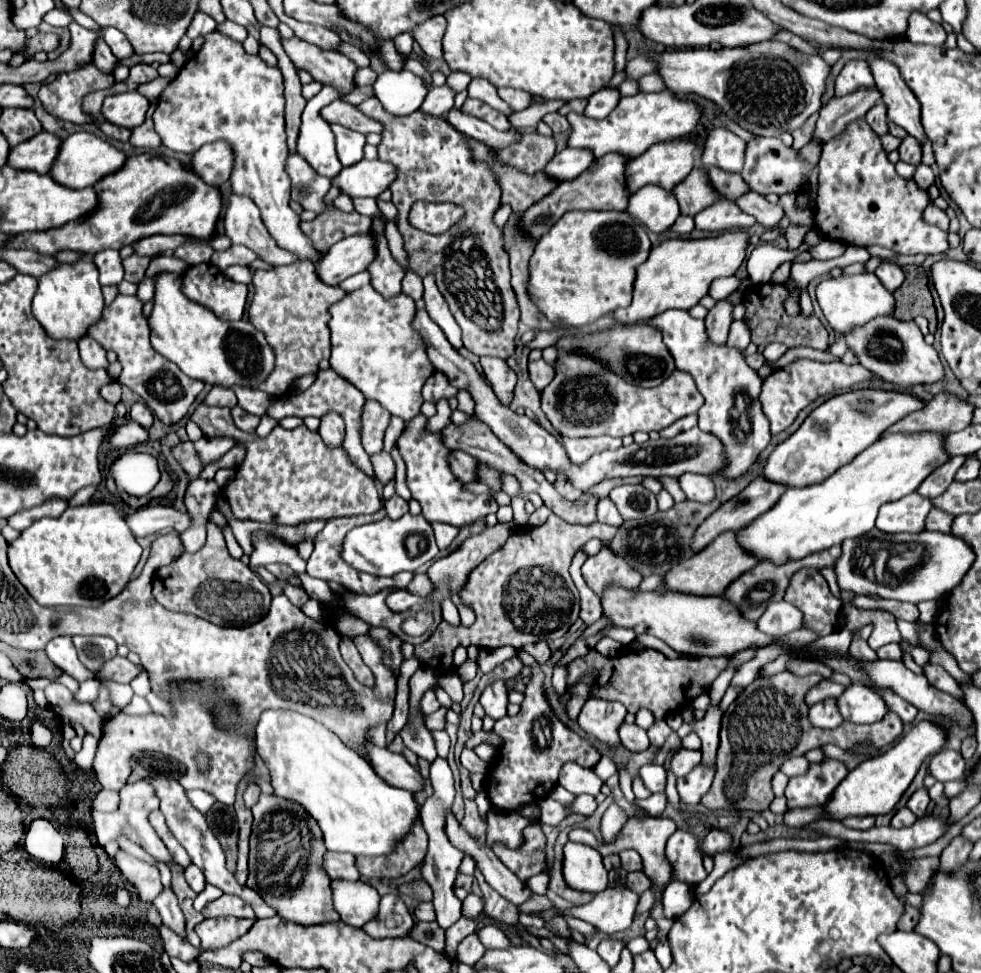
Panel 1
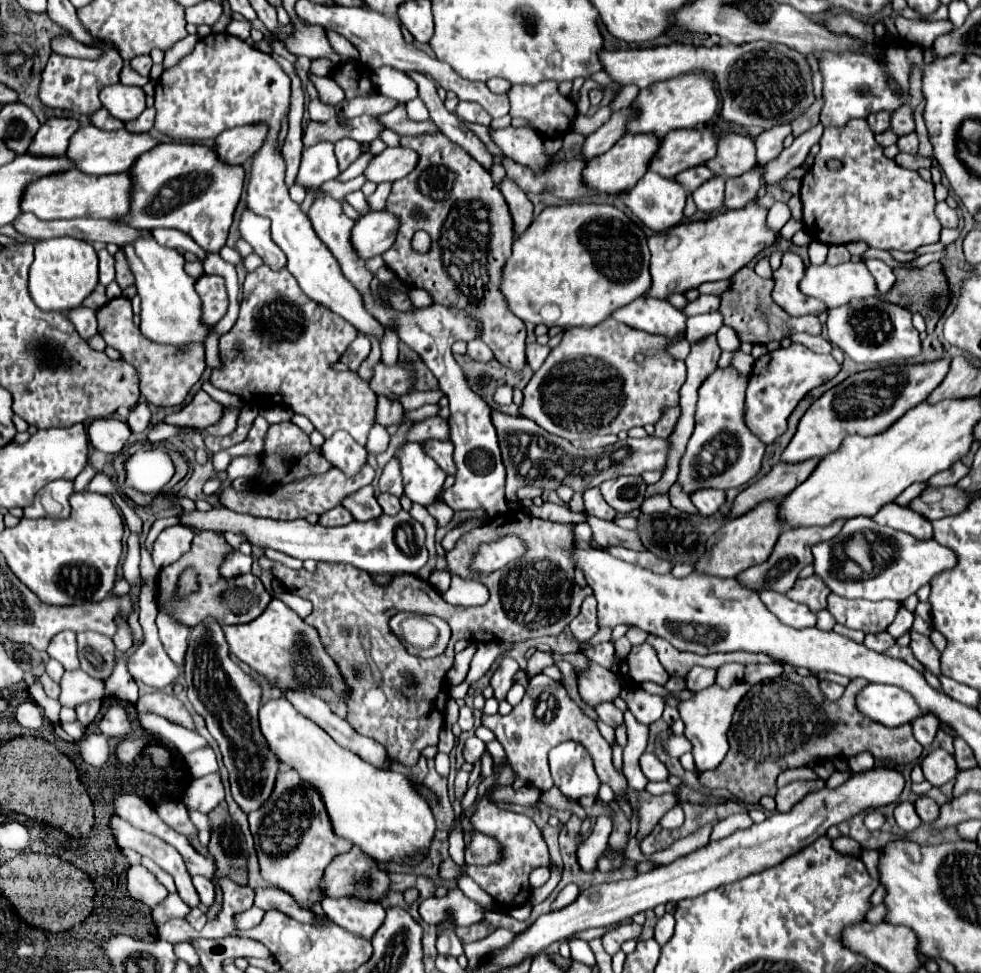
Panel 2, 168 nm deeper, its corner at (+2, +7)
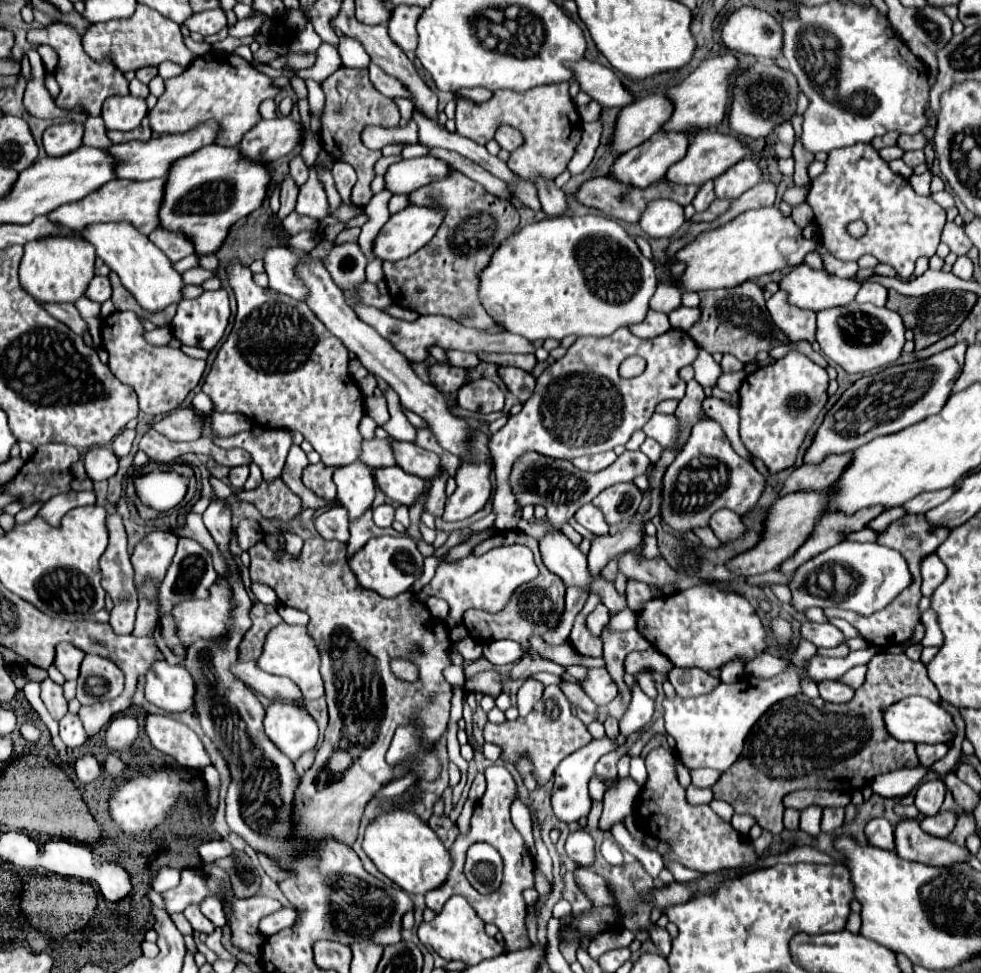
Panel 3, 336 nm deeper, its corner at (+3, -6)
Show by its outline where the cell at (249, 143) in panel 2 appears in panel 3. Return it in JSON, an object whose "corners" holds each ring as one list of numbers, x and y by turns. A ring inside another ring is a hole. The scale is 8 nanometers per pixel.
{"corners":[[292,118,260,120,242,138,240,150,246,158,272,162,298,148,302,138,304,138,304,128,300,122,294,122]]}

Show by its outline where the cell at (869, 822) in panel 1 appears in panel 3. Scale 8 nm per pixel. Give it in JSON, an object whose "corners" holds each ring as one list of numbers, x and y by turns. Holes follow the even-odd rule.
{"corners":[[874,818,866,826,868,842,876,848,894,850,894,826,886,818]]}

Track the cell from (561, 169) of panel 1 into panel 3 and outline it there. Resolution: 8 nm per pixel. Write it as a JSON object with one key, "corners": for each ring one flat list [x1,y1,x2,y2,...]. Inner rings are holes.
{"corners":[[652,94,646,100,626,106,616,120,616,138,612,138,612,150,622,154,642,144,654,132,658,132,670,116,672,102,666,94]]}

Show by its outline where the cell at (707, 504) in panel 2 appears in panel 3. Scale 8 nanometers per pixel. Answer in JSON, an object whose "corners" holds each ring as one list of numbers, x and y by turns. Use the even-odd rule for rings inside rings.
{"corners":[[718,510,712,518,710,518,710,528,714,530,714,534,722,540,722,542,732,542,738,540,744,532,746,526,740,520,740,516,732,510]]}

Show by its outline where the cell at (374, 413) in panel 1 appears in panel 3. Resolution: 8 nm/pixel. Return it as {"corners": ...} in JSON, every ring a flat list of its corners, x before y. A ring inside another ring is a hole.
{"corners":[[230,260,226,266,228,282,238,302,238,314,228,340,218,350,218,356,202,384,214,404,214,412,238,412,262,428,298,430,320,454,326,466,344,466,360,456,358,422,364,416,362,392,354,378,348,376,346,346,298,300,276,294,270,288,260,288,252,280,252,272,240,260]]}

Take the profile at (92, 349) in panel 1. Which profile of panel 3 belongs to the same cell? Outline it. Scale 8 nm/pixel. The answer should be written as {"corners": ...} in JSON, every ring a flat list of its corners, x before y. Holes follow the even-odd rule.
{"corners":[[74,304,72,306,44,306,44,310,48,310,48,314,52,314,56,320,64,322,76,334,84,334,88,330,86,322,80,318,80,312,76,310]]}

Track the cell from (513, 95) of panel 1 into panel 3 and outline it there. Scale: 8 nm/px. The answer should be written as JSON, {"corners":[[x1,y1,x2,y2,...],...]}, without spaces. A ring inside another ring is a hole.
{"corners":[[478,86,478,88,460,88,460,90,456,90,456,92,458,92,460,96,466,96,466,98,470,98,470,100,474,100,476,103,489,100,493,94,490,90,482,88,482,86]]}

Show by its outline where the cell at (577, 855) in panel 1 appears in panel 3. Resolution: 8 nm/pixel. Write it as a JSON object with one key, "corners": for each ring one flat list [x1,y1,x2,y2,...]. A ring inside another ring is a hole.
{"corners":[[616,778,604,794,604,812,600,818,600,828,608,830,614,822,622,822,628,814,634,812,634,802,640,794,640,786,628,778]]}

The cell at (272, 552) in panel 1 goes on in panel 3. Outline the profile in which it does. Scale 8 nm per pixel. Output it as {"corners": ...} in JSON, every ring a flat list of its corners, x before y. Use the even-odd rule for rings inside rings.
{"corners":[[382,536,382,538,372,538,362,550,354,554,352,560,348,560,348,564,356,572,358,582,364,588,378,592,384,598,392,598,406,592,420,578,424,568,424,556,418,552,416,542,408,536,400,536,400,538]]}

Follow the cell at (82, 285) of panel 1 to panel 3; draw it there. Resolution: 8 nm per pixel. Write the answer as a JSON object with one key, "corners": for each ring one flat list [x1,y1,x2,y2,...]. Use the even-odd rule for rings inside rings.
{"corners":[[52,234,24,244,20,262,20,284,38,302,76,302,84,296,90,280,94,278,94,246,72,234]]}

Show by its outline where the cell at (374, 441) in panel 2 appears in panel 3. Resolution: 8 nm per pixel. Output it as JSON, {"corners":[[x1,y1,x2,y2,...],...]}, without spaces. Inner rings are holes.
{"corners":[[364,416,364,420,360,420,360,434,364,440,372,440,374,438,374,430,376,430,376,422,372,422,370,416]]}

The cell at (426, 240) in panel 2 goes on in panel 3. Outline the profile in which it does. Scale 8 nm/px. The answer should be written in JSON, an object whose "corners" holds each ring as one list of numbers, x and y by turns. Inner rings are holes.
{"corners":[[408,204,380,230,374,242,374,256,380,260,402,260,426,246,444,220,444,210]]}

